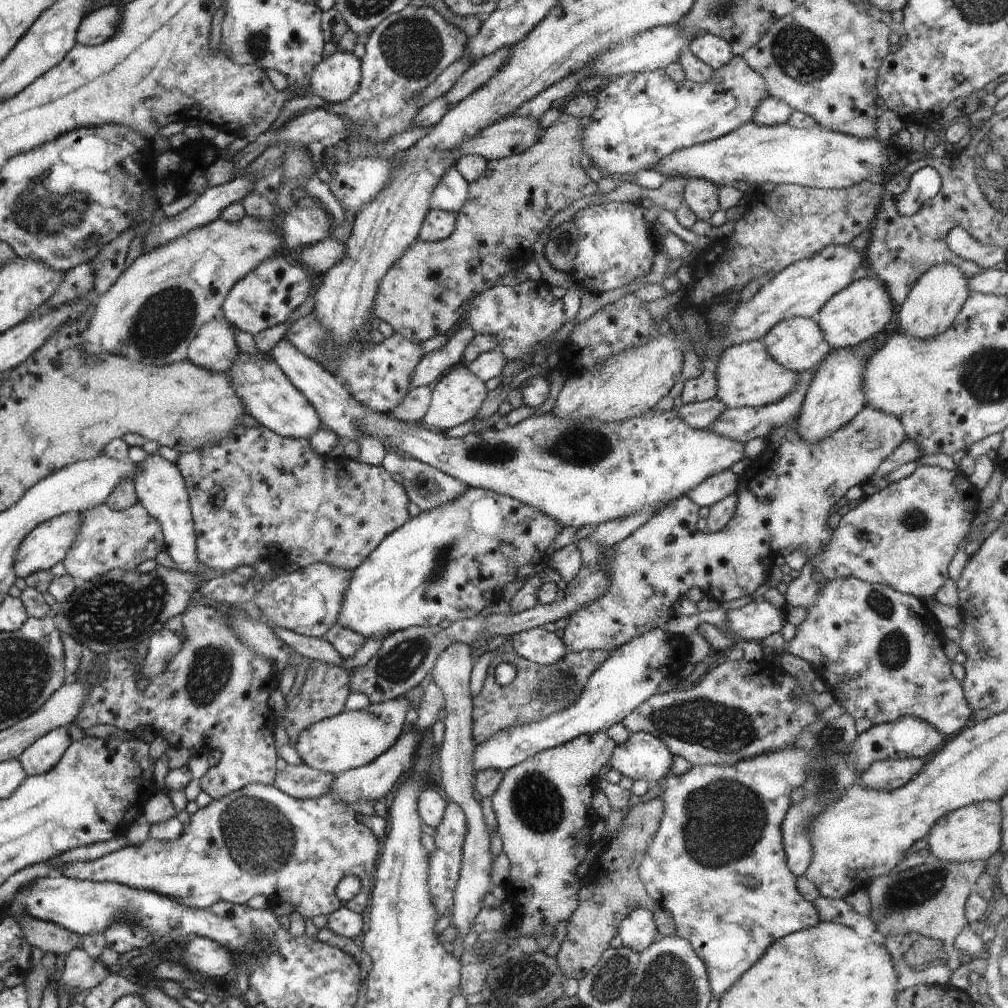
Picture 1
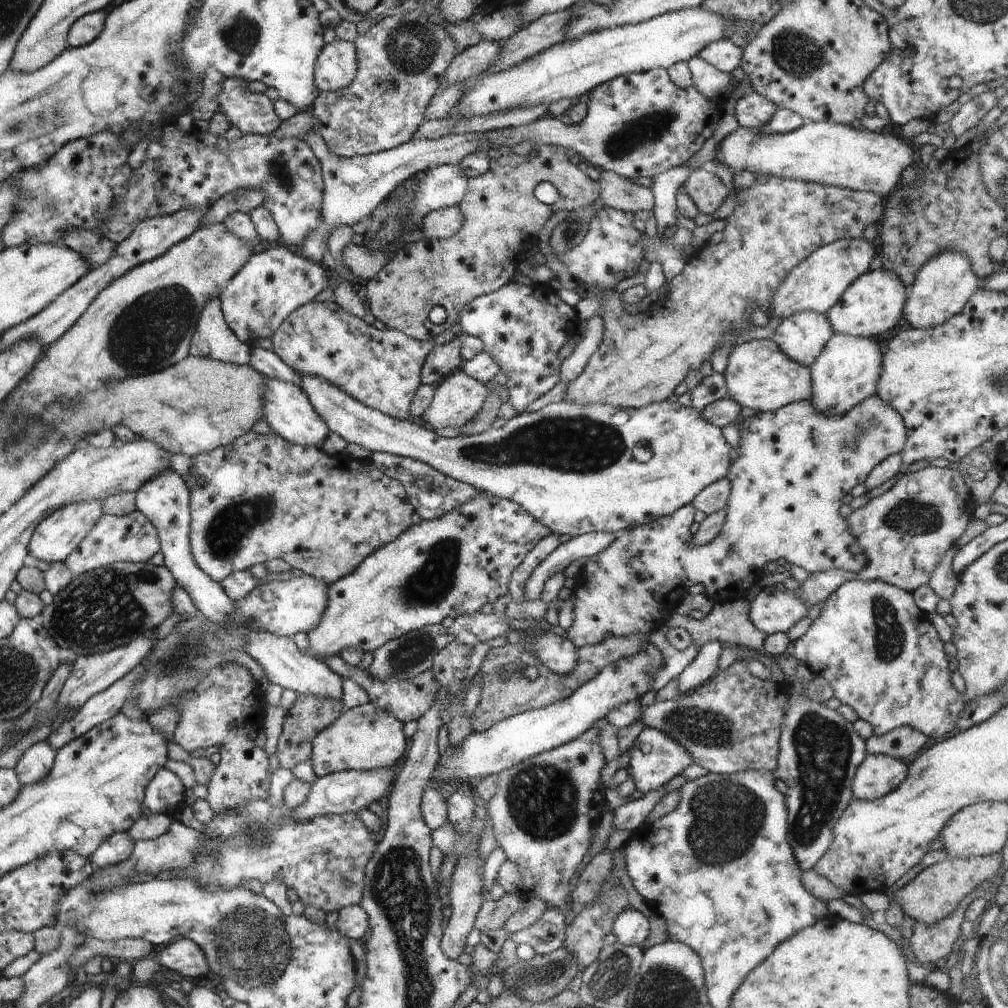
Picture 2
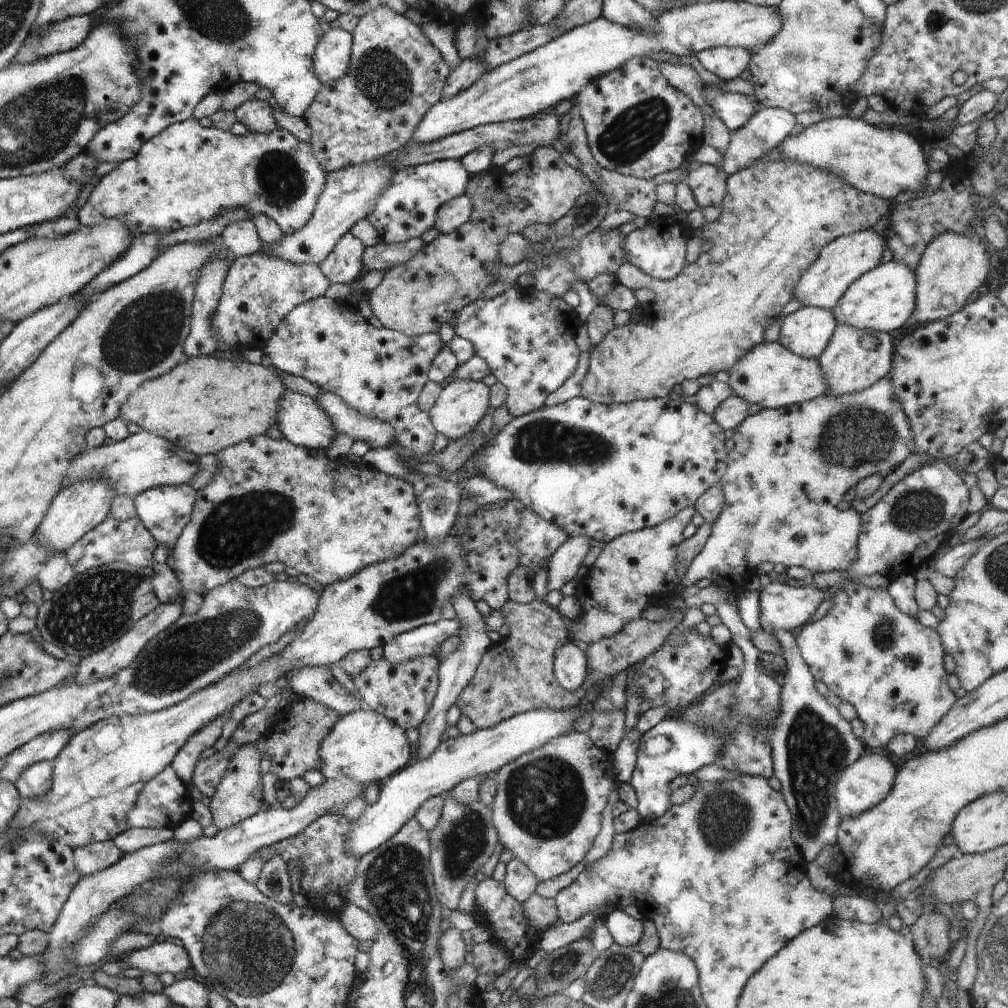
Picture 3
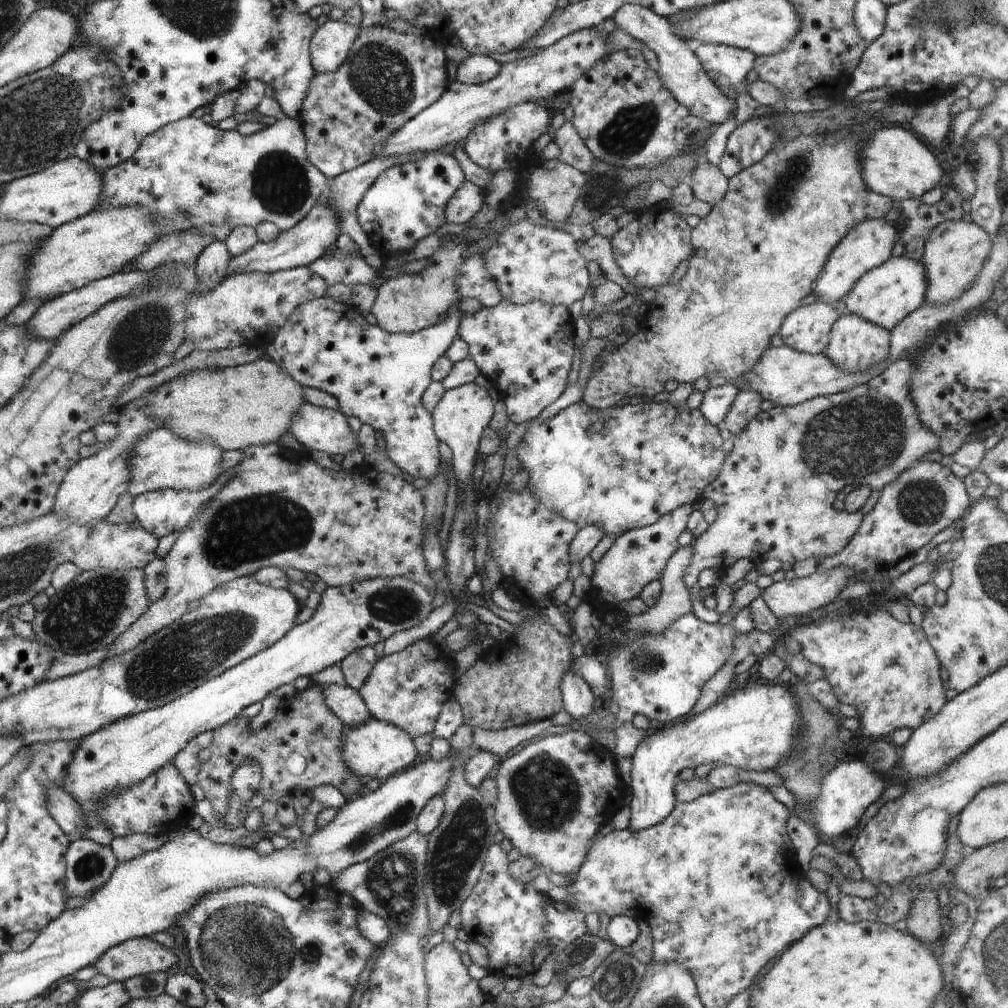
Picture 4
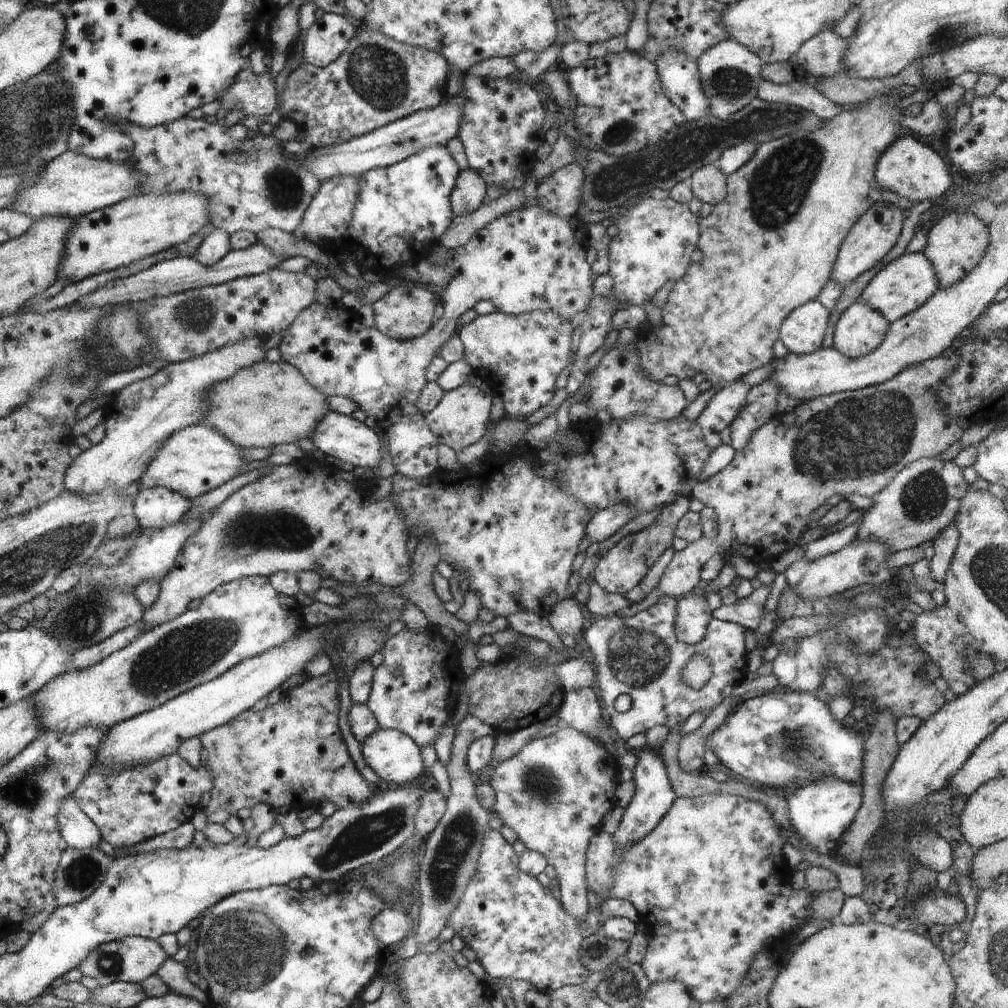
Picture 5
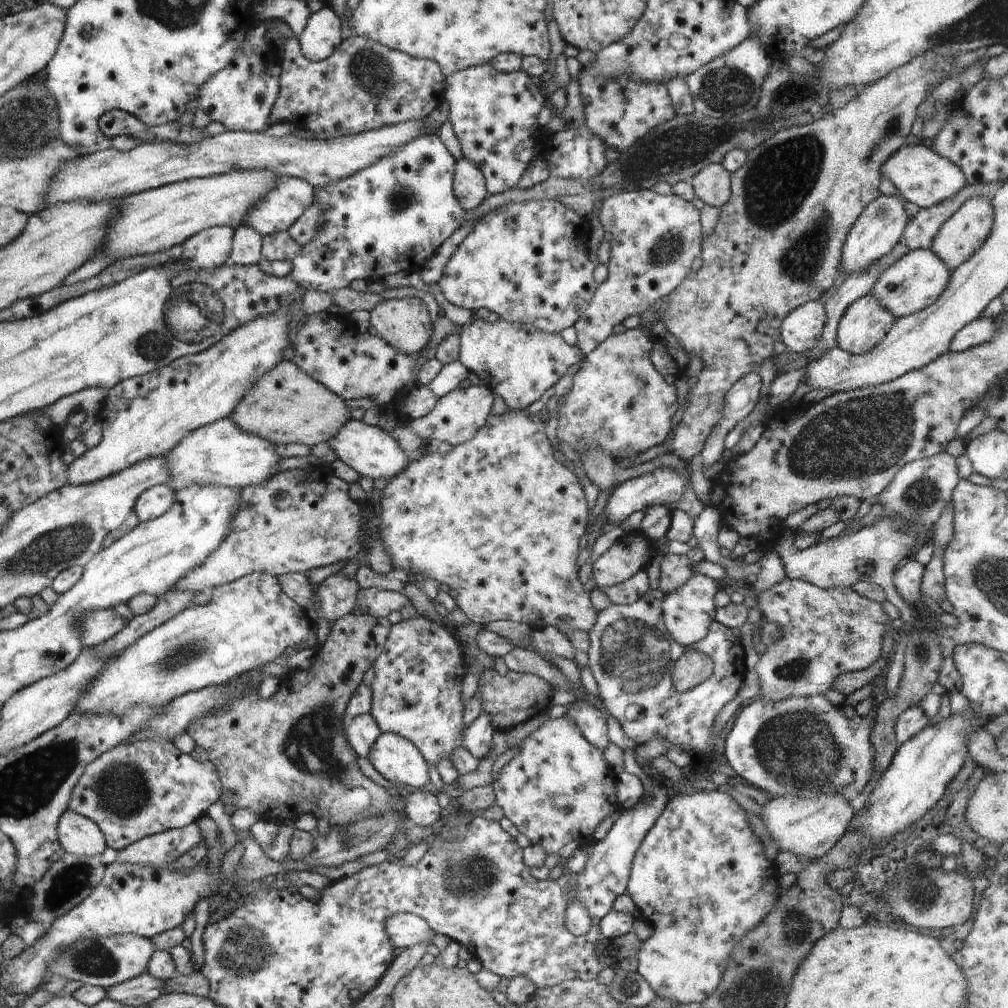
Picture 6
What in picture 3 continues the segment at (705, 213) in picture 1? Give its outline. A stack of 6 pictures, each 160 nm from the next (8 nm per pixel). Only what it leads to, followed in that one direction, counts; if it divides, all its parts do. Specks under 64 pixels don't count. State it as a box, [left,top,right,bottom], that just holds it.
[685,164,727,208]

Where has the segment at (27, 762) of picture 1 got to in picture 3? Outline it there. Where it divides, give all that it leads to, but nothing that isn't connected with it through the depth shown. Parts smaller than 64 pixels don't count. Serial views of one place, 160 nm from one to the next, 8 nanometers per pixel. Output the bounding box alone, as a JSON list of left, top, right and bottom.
[13,761,54,799]

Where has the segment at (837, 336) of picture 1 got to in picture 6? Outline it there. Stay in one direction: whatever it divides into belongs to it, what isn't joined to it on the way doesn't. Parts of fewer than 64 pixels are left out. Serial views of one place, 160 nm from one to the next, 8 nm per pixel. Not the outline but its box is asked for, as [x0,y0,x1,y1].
[871,249,951,319]

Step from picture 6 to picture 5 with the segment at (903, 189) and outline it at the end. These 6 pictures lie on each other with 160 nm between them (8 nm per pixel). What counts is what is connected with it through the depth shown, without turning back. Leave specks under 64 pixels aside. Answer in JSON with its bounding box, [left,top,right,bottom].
[875,133,952,204]

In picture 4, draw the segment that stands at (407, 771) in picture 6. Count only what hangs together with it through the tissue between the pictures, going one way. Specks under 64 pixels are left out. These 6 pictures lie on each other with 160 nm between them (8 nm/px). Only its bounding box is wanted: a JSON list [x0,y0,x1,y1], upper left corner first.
[341,716,418,781]

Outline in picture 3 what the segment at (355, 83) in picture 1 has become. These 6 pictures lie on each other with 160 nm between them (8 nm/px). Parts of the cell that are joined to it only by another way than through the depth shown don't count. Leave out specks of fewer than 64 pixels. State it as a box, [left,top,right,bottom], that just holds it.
[315,28,352,82]

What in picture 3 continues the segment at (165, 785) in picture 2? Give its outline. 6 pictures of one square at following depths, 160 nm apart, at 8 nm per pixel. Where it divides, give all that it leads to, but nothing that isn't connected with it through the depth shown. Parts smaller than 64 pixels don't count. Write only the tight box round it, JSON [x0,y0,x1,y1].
[127,766,190,830]

